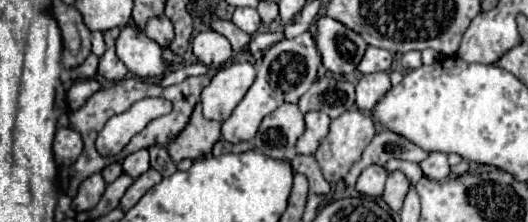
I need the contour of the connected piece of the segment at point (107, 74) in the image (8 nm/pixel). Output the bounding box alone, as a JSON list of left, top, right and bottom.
[99,28,127,82]

